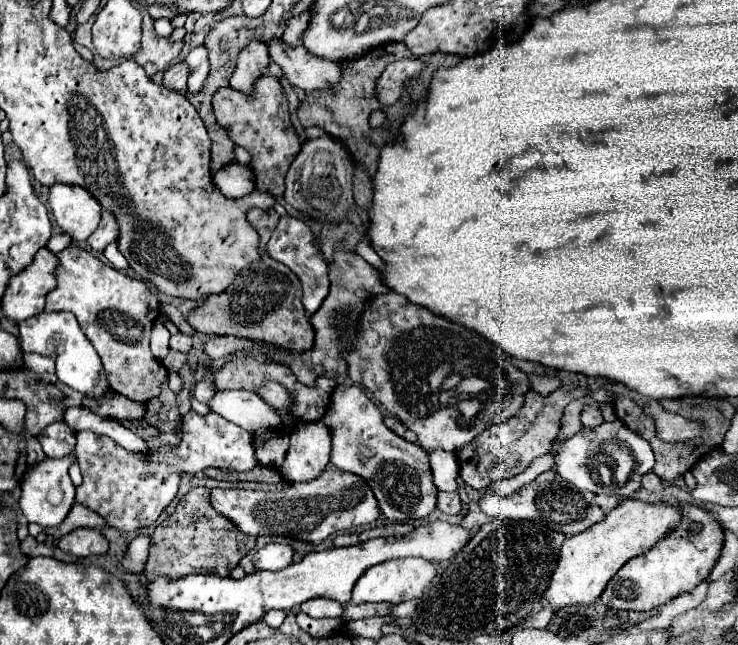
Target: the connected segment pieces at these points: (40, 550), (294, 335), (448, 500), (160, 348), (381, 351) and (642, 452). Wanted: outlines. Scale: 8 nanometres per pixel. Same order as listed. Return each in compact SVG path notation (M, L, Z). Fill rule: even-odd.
M28 536L24 542L22 542L22 552L26 552L30 558L32 556L52 556L52 550L48 550L46 544L40 544L36 538Z
M250 208L248 210L248 222L258 230L258 236L260 236L260 244L258 244L260 260L244 268L222 294L212 294L204 300L202 306L194 308L186 318L186 322L192 328L208 336L232 334L240 338L260 340L260 342L274 344L284 350L304 352L312 348L314 330L300 302L300 282L296 280L296 274L284 264L272 260L266 252L262 252L262 248L268 242L268 236L272 234L272 228L276 228L278 218L280 216L274 208L268 208L268 210Z
M438 492L438 508L450 516L462 512L462 502L458 492Z
M160 314L158 320L152 324L152 338L150 338L150 348L152 348L152 354L158 358L158 360L164 360L166 354L168 354L168 340L170 340L170 332L168 328L164 326L162 320L170 320L168 314Z
M396 292L376 296L368 302L354 350L346 350L344 358L348 360L352 382L362 384L368 392L372 392L372 396L384 406L388 414L396 416L402 424L416 432L418 444L426 452L460 450L486 428L516 416L524 404L526 392L530 390L530 378L512 362L508 362L498 348L492 348L488 340L472 334L472 330L460 324L434 316L426 308L408 302ZM468 402L476 402L478 412L462 412L462 406Z
M620 420L604 422L602 426L588 430L582 428L576 436L562 442L556 456L556 470L564 480L576 484L580 490L590 490L594 494L612 494L618 498L628 498L640 488L640 478L654 466L654 454L650 444L634 434Z

